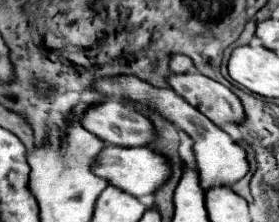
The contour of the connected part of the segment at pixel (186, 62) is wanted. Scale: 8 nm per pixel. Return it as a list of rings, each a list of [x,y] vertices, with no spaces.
[[[173,53],[171,59],[169,59],[169,69],[173,73],[185,73],[185,71],[189,71],[191,65],[193,65],[193,61],[185,55],[179,55],[179,53]]]

